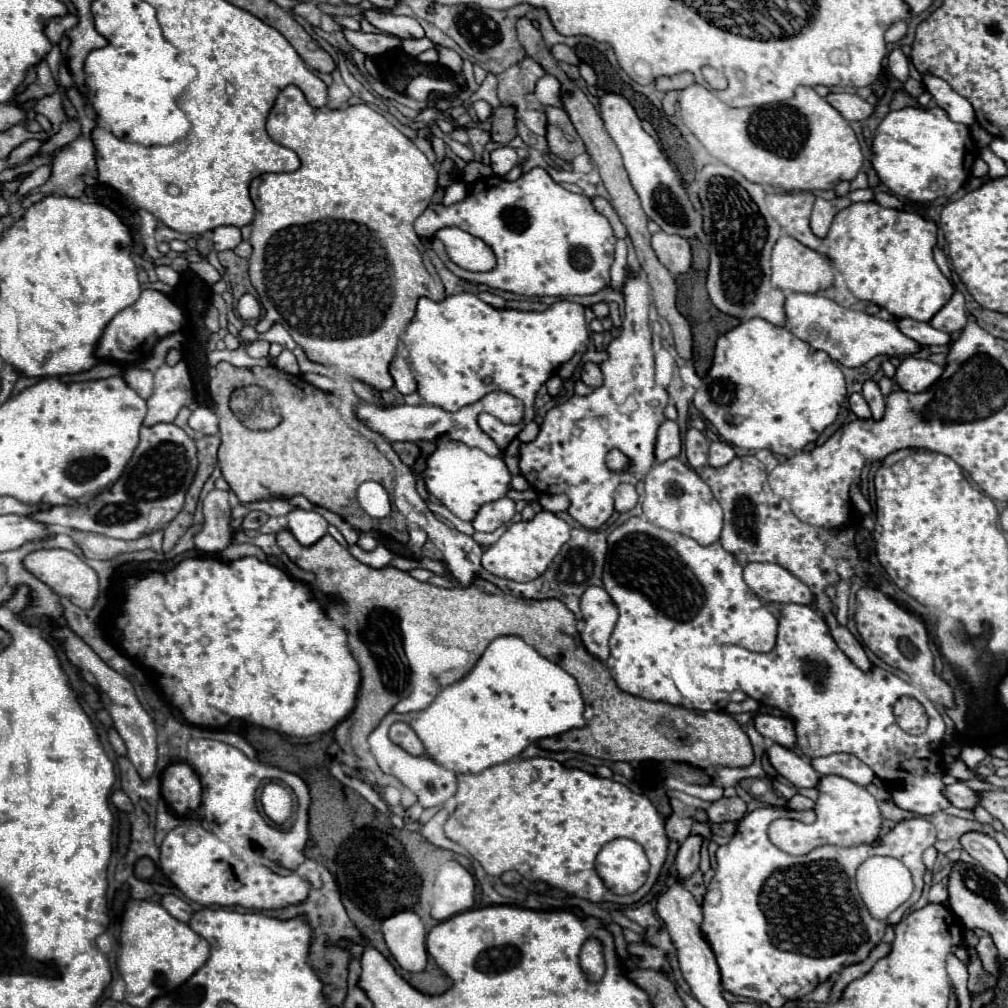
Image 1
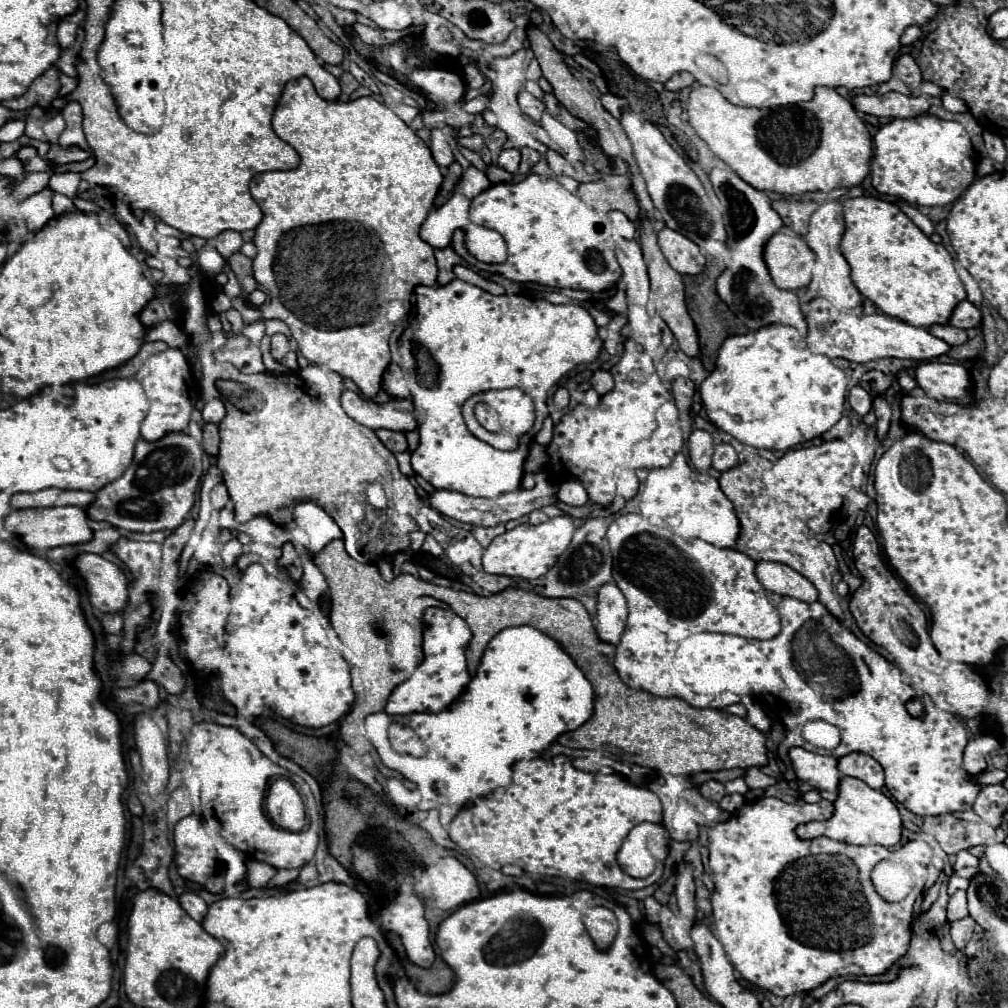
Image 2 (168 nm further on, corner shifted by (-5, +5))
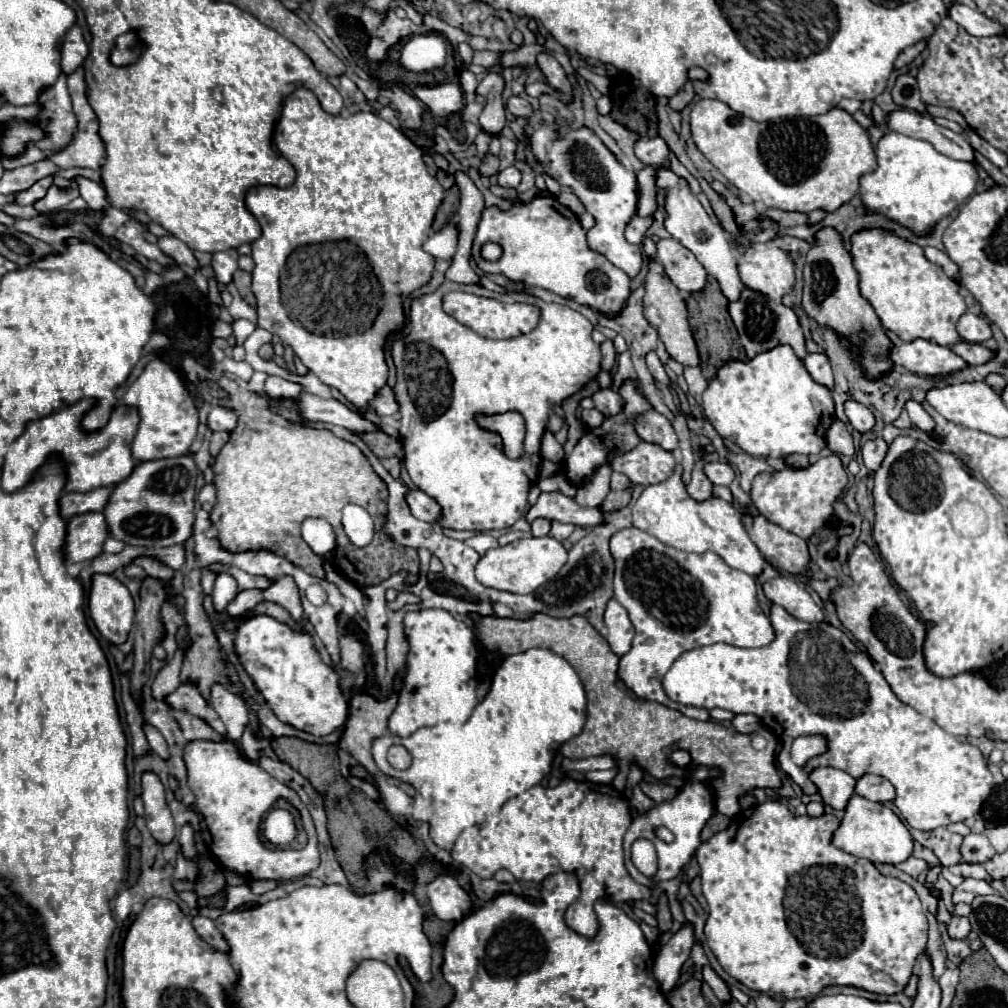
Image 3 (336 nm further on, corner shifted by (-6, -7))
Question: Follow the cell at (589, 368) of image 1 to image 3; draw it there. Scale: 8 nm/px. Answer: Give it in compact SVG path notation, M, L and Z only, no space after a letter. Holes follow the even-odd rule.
M599 389L593 395L593 401L595 401L595 409L599 409L605 417L613 417L613 415L621 413L621 409L625 405L621 395L615 393L613 389Z

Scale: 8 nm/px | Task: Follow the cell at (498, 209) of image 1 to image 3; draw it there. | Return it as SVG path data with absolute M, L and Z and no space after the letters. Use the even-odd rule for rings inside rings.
M535 197L527 203L513 205L509 211L499 211L497 207L485 209L473 241L473 259L483 273L503 273L511 281L547 289L579 305L587 305L605 317L621 313L631 295L629 275L611 265L601 253L589 249L585 229L577 217L553 197ZM485 243L499 243L503 255L497 261L485 261L481 257Z

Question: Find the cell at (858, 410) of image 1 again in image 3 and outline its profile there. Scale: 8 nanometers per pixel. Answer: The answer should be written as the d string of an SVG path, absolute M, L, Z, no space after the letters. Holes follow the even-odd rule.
M847 401L847 403L845 403L845 415L847 415L849 423L851 423L859 433L867 433L867 431L871 431L873 425L875 425L873 413L871 413L865 405L861 405L861 403L857 403L857 401Z

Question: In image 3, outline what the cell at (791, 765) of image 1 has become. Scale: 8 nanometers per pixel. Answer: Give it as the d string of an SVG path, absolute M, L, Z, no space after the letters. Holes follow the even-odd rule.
M819 767L811 773L811 781L819 787L819 795L825 805L841 811L847 807L855 793L855 779L841 769Z

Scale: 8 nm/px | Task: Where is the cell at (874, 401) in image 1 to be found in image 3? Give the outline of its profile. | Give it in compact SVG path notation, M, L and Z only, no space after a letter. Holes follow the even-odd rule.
M881 437L868 440L861 447L861 457L869 471L877 471L881 467L881 461L883 461L885 453L887 453L887 443Z

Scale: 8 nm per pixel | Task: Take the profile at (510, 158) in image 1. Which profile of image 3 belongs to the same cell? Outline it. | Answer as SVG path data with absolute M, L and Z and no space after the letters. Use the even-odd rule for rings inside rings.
M507 167L503 169L499 175L497 175L497 183L501 187L515 187L521 183L521 173L515 169L515 167Z

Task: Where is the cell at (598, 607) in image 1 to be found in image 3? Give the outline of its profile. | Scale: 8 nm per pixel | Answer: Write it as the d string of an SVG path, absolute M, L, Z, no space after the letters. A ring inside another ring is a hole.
M611 599L605 611L605 625L607 625L607 641L609 647L615 655L623 657L629 649L631 649L631 641L635 637L635 629L627 617L627 611L615 601Z

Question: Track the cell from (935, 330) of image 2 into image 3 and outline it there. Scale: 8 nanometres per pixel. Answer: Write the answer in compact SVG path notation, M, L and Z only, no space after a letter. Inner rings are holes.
M965 341L953 345L953 351L957 355L961 355L969 365L983 365L983 363L991 361L995 357L995 353L997 353L997 351L991 351L991 349L983 347L983 345L973 345L973 343L965 343Z

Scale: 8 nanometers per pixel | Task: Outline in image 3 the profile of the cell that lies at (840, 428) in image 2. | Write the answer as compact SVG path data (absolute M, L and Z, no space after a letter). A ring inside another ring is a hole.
M835 421L827 433L827 447L837 453L837 455L847 455L853 457L855 455L855 447L853 447L853 439L849 435L849 431L845 429L845 425L841 421Z

